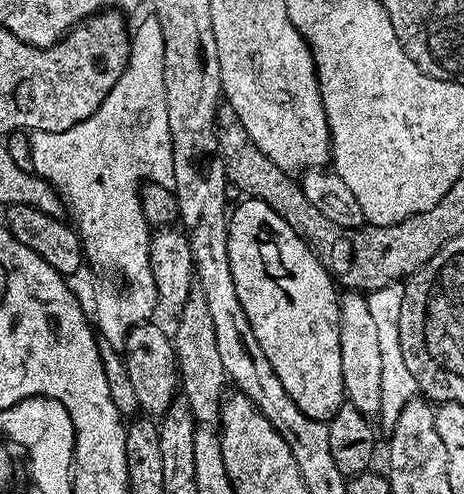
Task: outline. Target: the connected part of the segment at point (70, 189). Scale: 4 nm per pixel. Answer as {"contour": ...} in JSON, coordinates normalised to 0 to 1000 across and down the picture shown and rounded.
{"contour":[[[317,34],[302,43],[300,57],[293,63],[289,57],[282,71],[282,113],[269,148],[261,148],[235,196],[226,196],[226,204],[192,239],[131,269],[65,267],[73,352],[101,364],[131,391],[149,421],[149,435],[153,427],[151,441],[179,488],[185,530],[233,549],[239,557],[259,557],[276,573],[267,589],[256,581],[222,581],[205,597],[203,660],[220,686],[254,706],[267,700],[274,676],[300,656],[319,652],[334,619],[345,619],[347,613],[330,577],[330,545],[321,536],[321,496],[330,468],[317,457],[313,431],[304,431],[300,383],[313,366],[366,381],[377,374],[364,229],[356,221],[353,123],[356,75],[347,75],[347,51],[332,34]]]}

